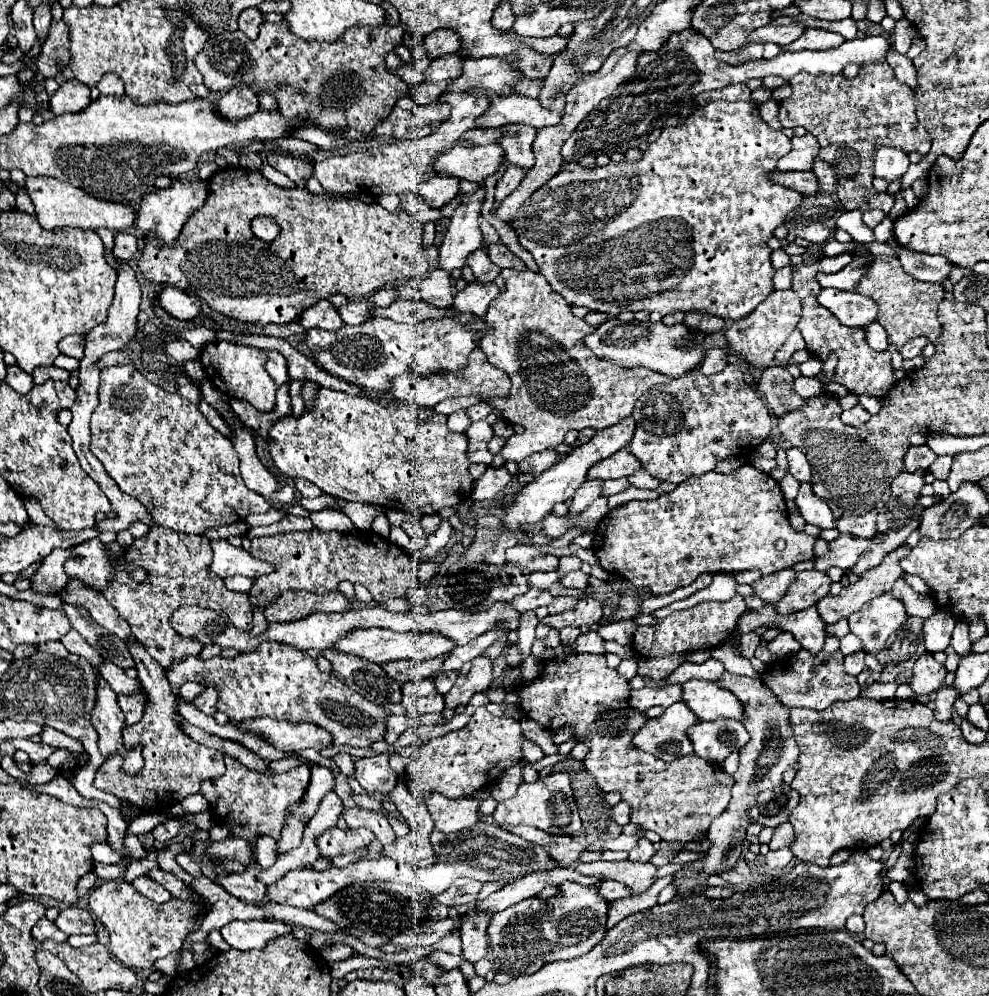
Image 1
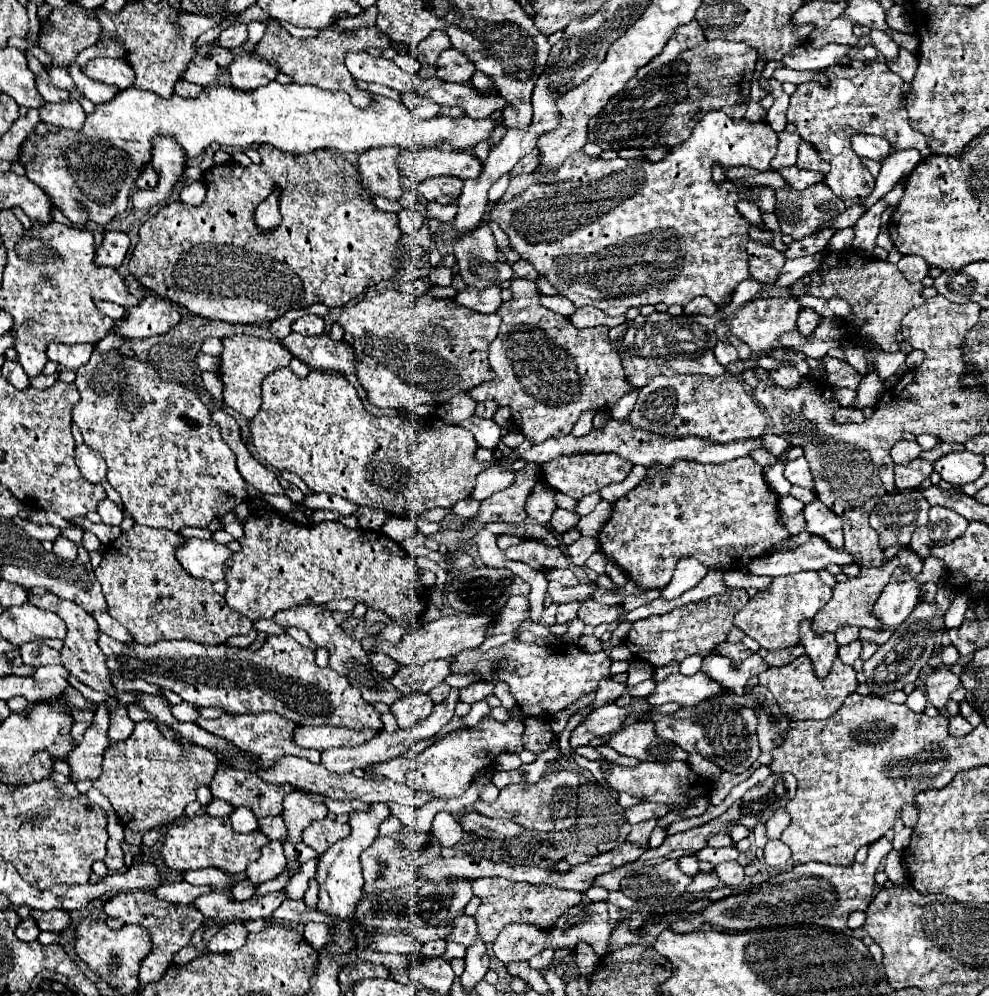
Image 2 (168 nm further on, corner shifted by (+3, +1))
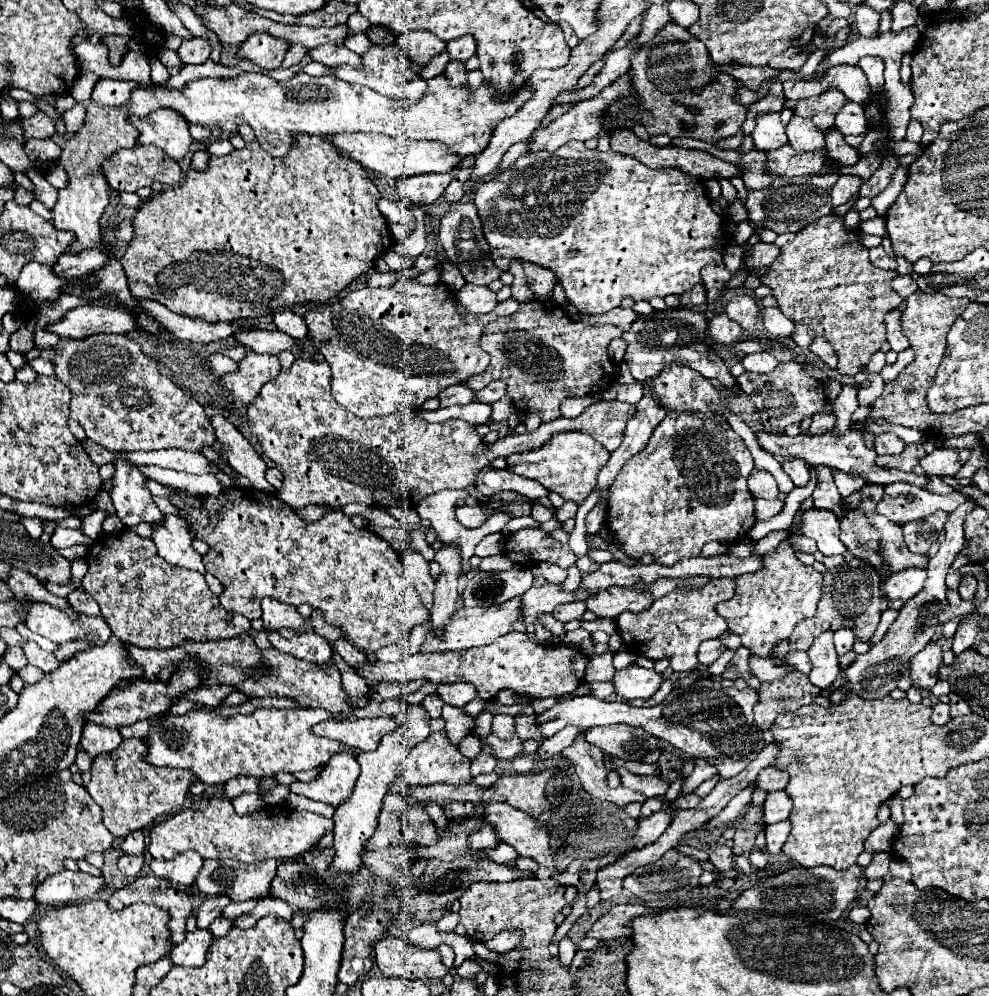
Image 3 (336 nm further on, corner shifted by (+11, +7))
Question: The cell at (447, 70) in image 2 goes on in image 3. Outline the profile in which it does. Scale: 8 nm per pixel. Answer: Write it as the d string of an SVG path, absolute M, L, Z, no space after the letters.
M466 33L466 35L462 35L460 39L448 41L446 51L448 51L450 59L466 63L466 61L476 53L476 39L474 39L470 33Z

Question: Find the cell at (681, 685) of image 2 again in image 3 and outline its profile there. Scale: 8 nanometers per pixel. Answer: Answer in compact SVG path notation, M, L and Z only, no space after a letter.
M628 665L614 673L612 683L624 699L650 699L658 691L658 673L638 665Z

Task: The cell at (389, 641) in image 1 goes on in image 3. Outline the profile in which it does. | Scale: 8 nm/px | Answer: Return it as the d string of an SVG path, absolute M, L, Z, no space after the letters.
M514 597L506 603L492 605L492 607L474 607L474 609L464 607L454 613L452 625L448 625L446 631L436 631L436 633L428 631L422 651L436 651L436 649L460 651L460 649L470 649L470 647L484 647L484 645L490 645L496 639L504 637L506 633L510 633L512 625L522 619L524 617L522 617L522 599L520 597Z

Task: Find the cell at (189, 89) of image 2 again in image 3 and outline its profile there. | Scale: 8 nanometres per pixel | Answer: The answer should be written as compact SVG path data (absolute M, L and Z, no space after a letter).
M156 57L150 59L150 67L152 67L152 81L154 81L156 85L164 85L164 83L170 79L168 69L166 69Z

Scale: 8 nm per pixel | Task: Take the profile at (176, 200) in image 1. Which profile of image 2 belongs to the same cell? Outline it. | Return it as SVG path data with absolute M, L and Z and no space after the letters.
M156 139L156 147L152 151L152 167L160 175L160 181L150 191L134 191L132 205L136 209L150 209L172 197L174 185L178 183L184 167L184 155L180 151L180 145L172 143L172 139Z

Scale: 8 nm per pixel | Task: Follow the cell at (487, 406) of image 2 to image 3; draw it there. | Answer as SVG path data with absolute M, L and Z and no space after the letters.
M492 381L492 383L488 383L484 389L480 389L480 391L476 391L476 399L478 401L484 401L484 403L488 403L488 405L492 405L492 403L496 403L500 397L504 397L506 395L506 385L504 385L504 381Z

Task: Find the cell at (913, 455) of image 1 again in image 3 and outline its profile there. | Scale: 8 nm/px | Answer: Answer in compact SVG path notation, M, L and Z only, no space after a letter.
M882 433L874 439L874 449L878 455L900 455L904 441L894 433Z

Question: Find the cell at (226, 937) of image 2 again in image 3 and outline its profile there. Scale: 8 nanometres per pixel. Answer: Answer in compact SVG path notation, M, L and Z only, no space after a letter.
M208 929L190 931L186 933L186 939L172 949L170 959L174 965L180 967L202 967L210 943L212 943L212 935Z

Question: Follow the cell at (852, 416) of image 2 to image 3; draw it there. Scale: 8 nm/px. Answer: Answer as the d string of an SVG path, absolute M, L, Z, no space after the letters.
M816 413L816 415L812 417L812 423L810 423L806 435L822 435L822 433L826 433L828 429L832 429L832 425L834 425L834 415Z

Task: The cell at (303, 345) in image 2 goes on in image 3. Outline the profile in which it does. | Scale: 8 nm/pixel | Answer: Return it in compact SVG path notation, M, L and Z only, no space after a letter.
M242 331L236 333L234 339L246 347L252 349L254 353L270 353L270 355L278 355L280 351L288 349L288 351L298 351L300 347L294 343L292 337L288 337L286 333L280 331Z

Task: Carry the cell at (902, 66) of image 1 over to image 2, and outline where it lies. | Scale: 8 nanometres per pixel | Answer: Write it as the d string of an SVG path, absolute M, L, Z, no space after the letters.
M872 31L870 33L870 39L872 39L872 45L886 57L888 63L894 63L898 59L898 45L884 33L884 31Z

